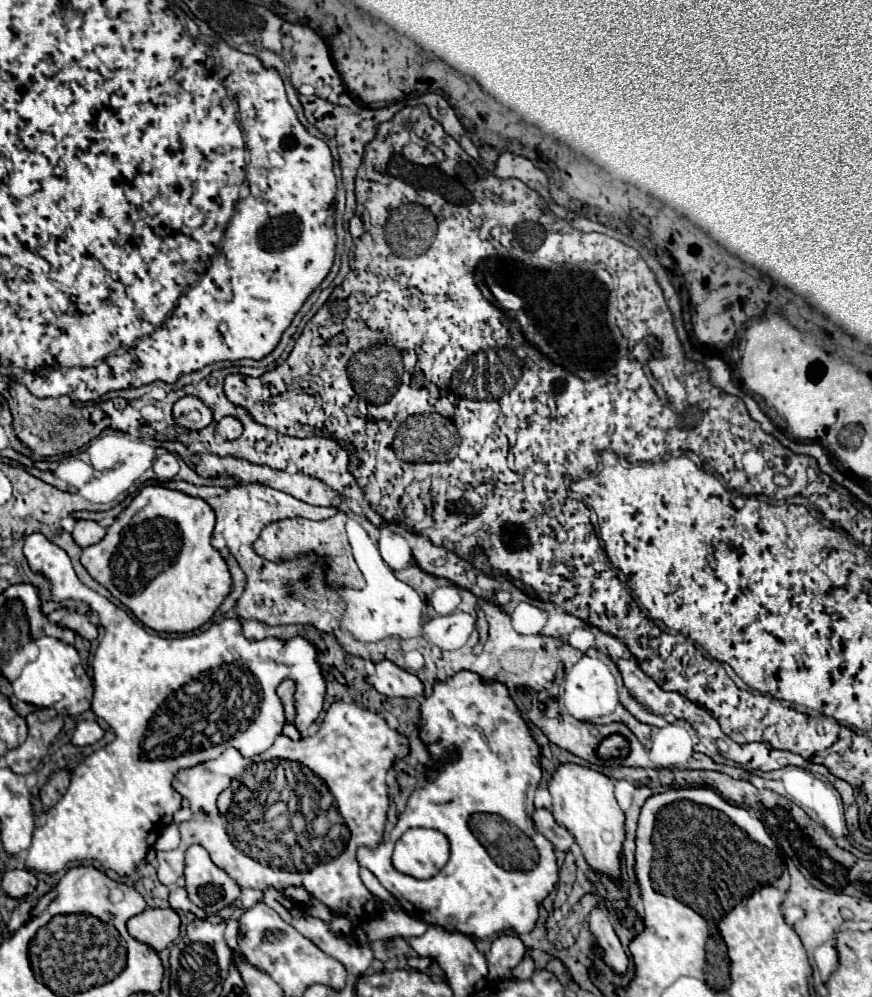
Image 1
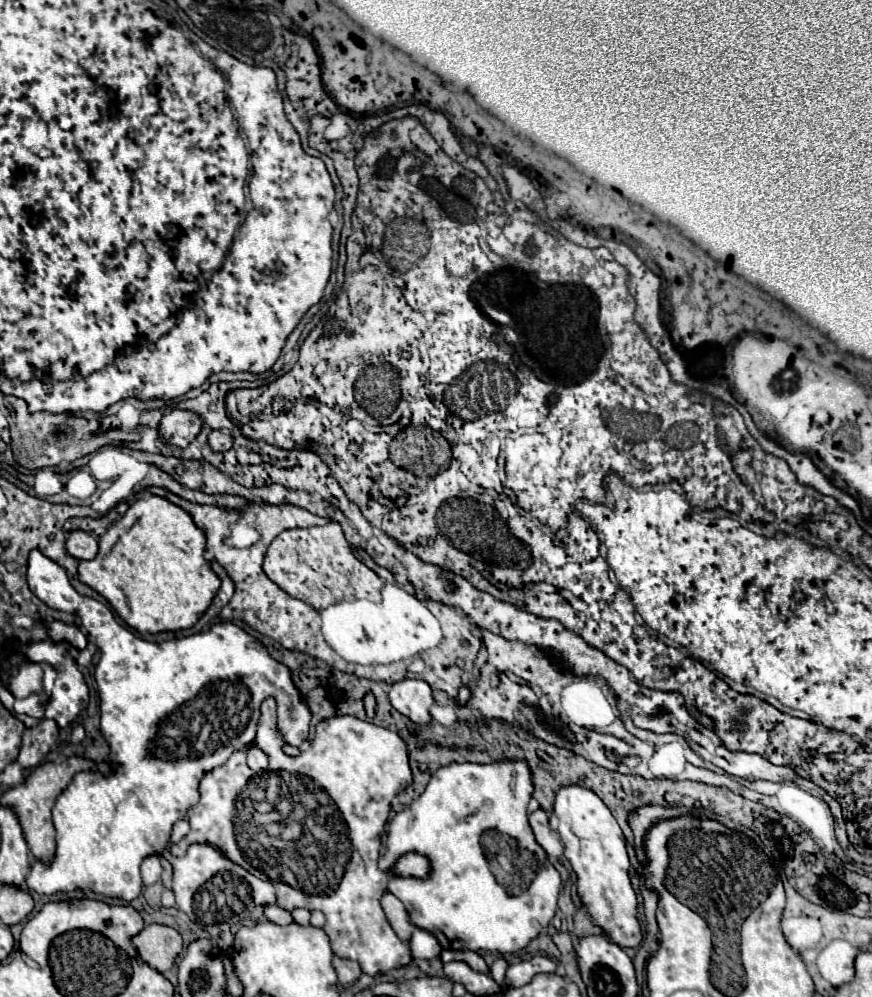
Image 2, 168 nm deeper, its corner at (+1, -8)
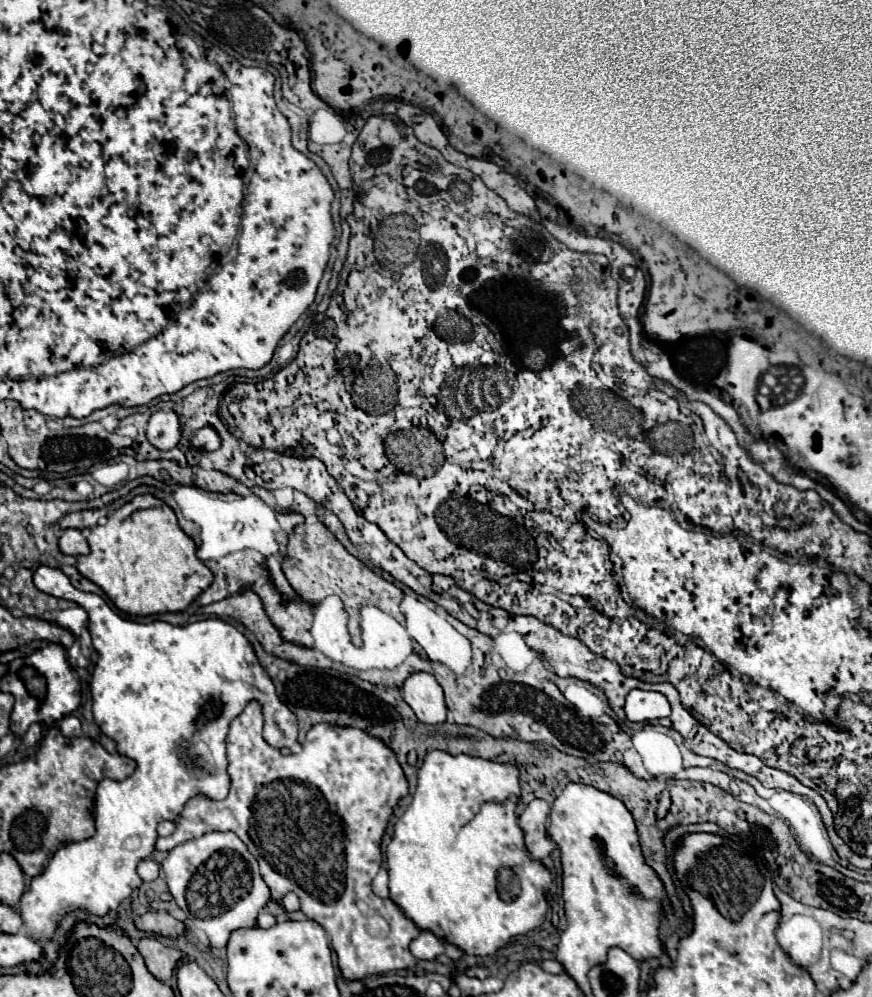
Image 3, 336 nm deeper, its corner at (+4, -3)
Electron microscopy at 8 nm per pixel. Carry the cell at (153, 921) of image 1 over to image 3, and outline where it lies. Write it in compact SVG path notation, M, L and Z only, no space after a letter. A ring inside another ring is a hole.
M143 937L137 945L141 949L141 955L145 959L147 969L159 979L159 981L169 981L173 975L175 965L183 959L183 953L177 947L169 947L155 937Z

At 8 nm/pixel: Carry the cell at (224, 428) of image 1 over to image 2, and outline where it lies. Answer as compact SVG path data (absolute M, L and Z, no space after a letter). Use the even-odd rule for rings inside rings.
M212 430L208 436L208 444L214 452L226 452L232 448L232 438L222 430Z

